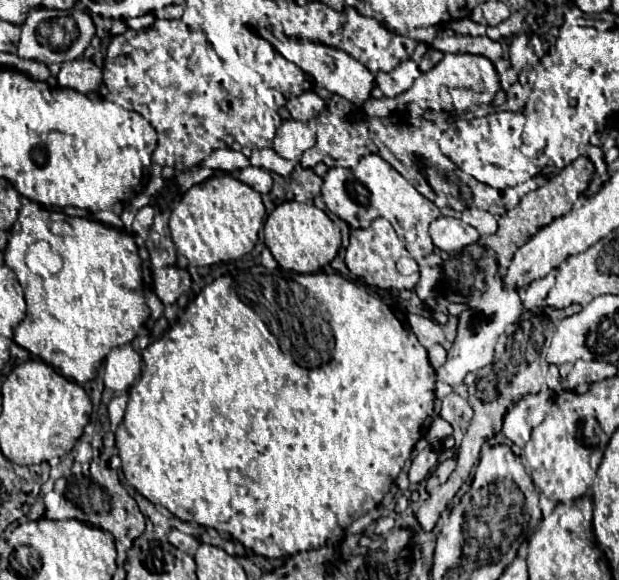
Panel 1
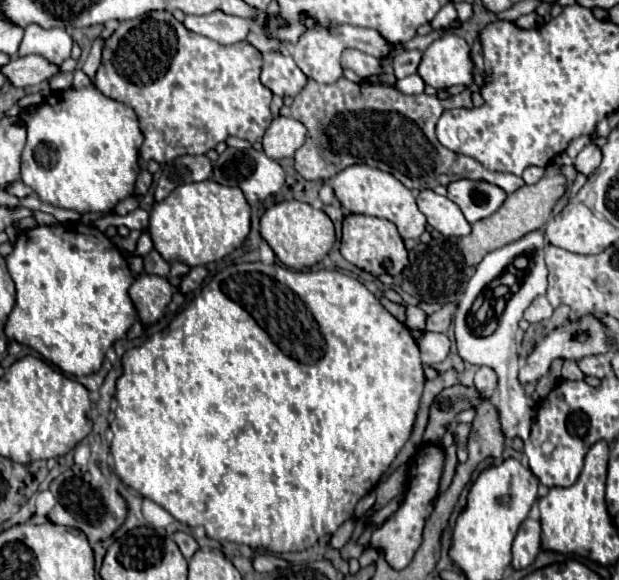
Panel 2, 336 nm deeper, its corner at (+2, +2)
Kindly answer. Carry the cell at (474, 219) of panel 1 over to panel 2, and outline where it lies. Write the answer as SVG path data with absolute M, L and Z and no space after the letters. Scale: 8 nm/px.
M456 180L448 186L448 198L458 204L464 218L474 224L494 214L506 200L506 192L494 184Z

